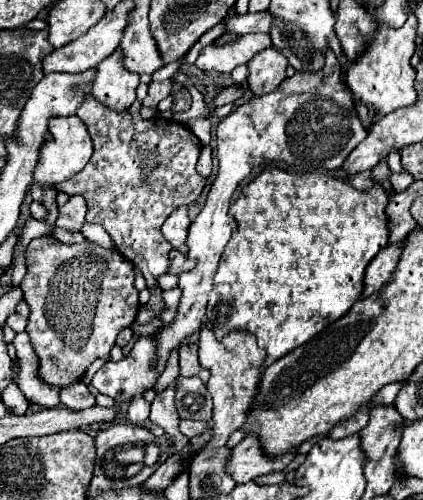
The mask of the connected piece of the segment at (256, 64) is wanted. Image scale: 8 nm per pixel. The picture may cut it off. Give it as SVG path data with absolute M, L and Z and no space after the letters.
M266 48L258 52L248 64L248 84L256 96L274 92L280 82L286 78L286 66L288 60L276 50L276 48Z

